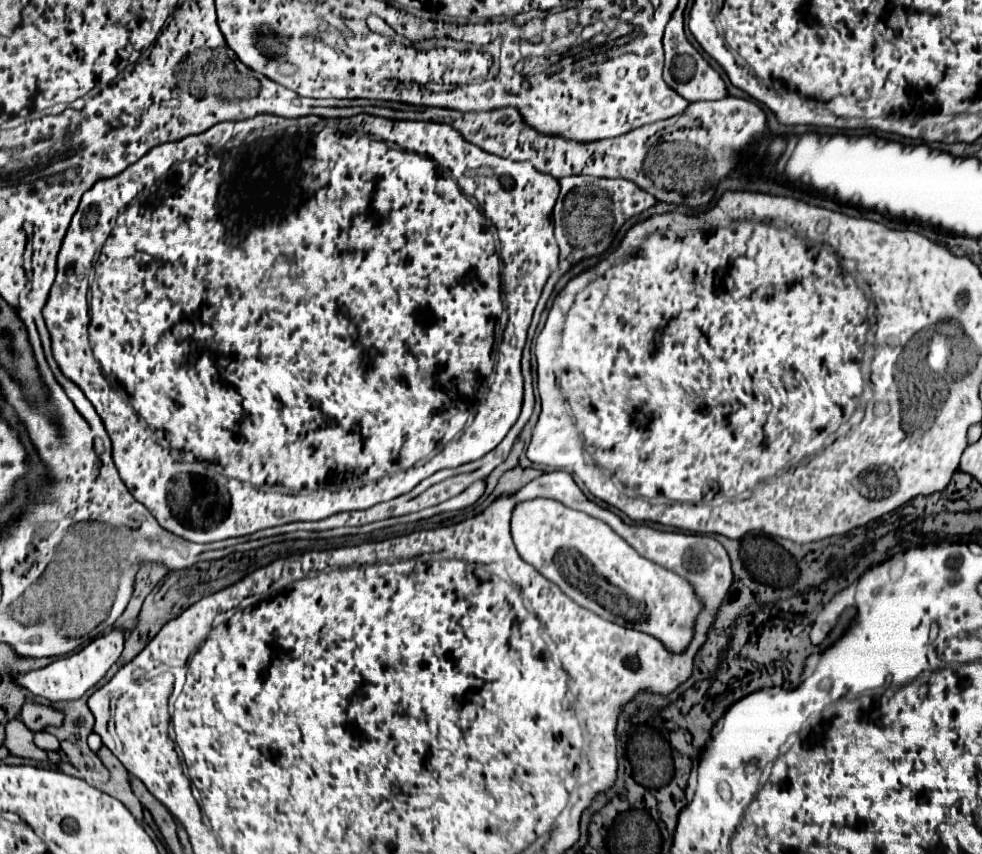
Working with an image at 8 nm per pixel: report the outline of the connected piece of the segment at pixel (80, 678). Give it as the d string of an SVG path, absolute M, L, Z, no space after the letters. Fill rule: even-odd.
M112 629L110 633L96 637L92 643L88 643L78 653L62 657L62 659L50 663L44 669L26 671L26 673L12 673L12 681L16 685L28 689L32 695L44 697L48 701L70 701L70 699L78 699L90 687L94 687L106 675L106 671L118 661L118 657L122 655L122 649L124 649L124 637L126 637L124 629Z

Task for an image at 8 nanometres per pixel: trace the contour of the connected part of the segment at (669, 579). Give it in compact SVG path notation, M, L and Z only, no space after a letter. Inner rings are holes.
M538 497L518 503L512 513L512 537L520 557L556 583L580 607L656 637L670 653L684 653L694 637L702 601L684 577L640 557L606 523L568 509L560 501Z

